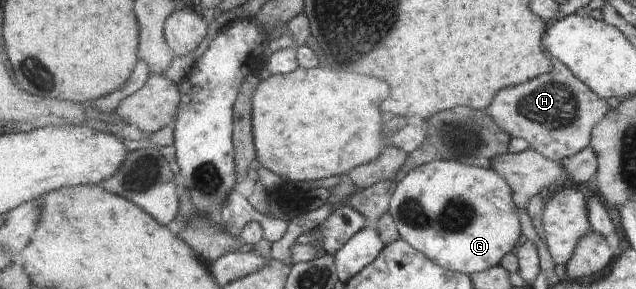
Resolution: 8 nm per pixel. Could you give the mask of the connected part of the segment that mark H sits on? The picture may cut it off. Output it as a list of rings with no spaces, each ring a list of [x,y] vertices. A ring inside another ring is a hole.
[[[555,60],[553,72],[500,90],[486,110],[507,134],[523,138],[529,148],[541,151],[547,158],[561,161],[579,154],[591,144],[597,122],[601,122],[611,108],[606,99],[577,78],[565,63]]]

